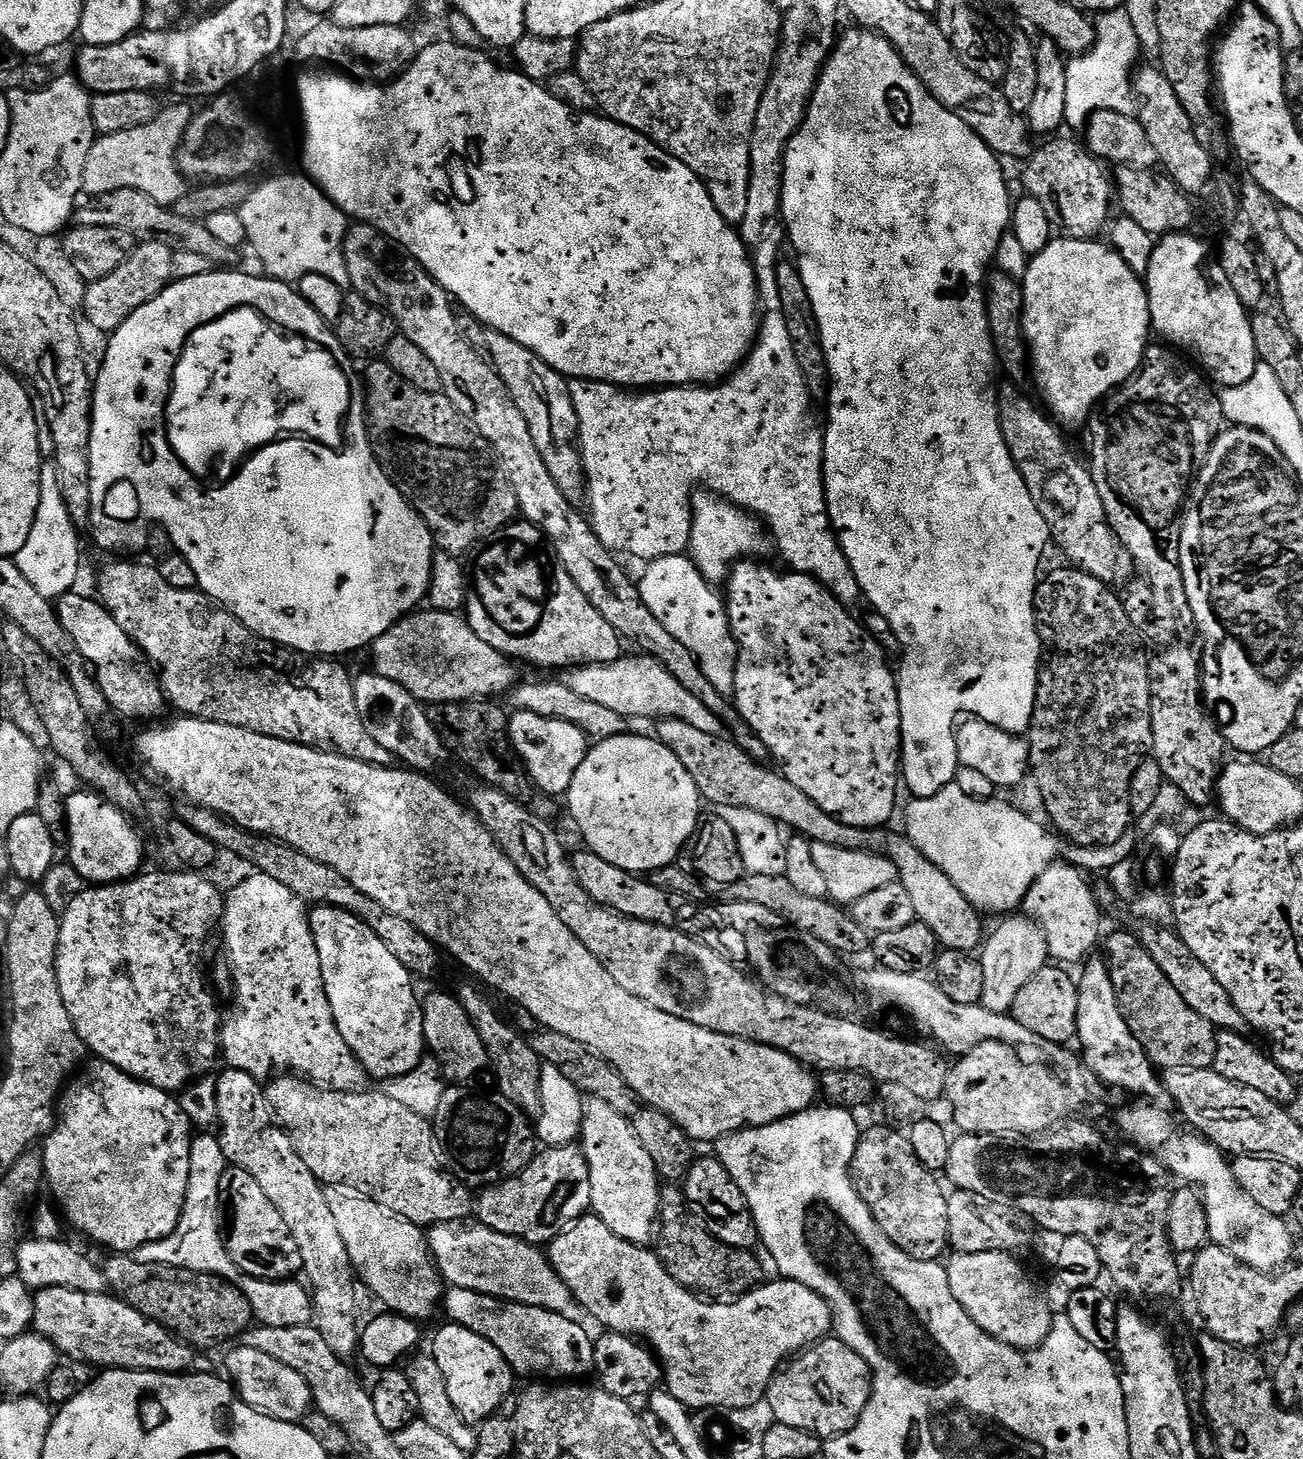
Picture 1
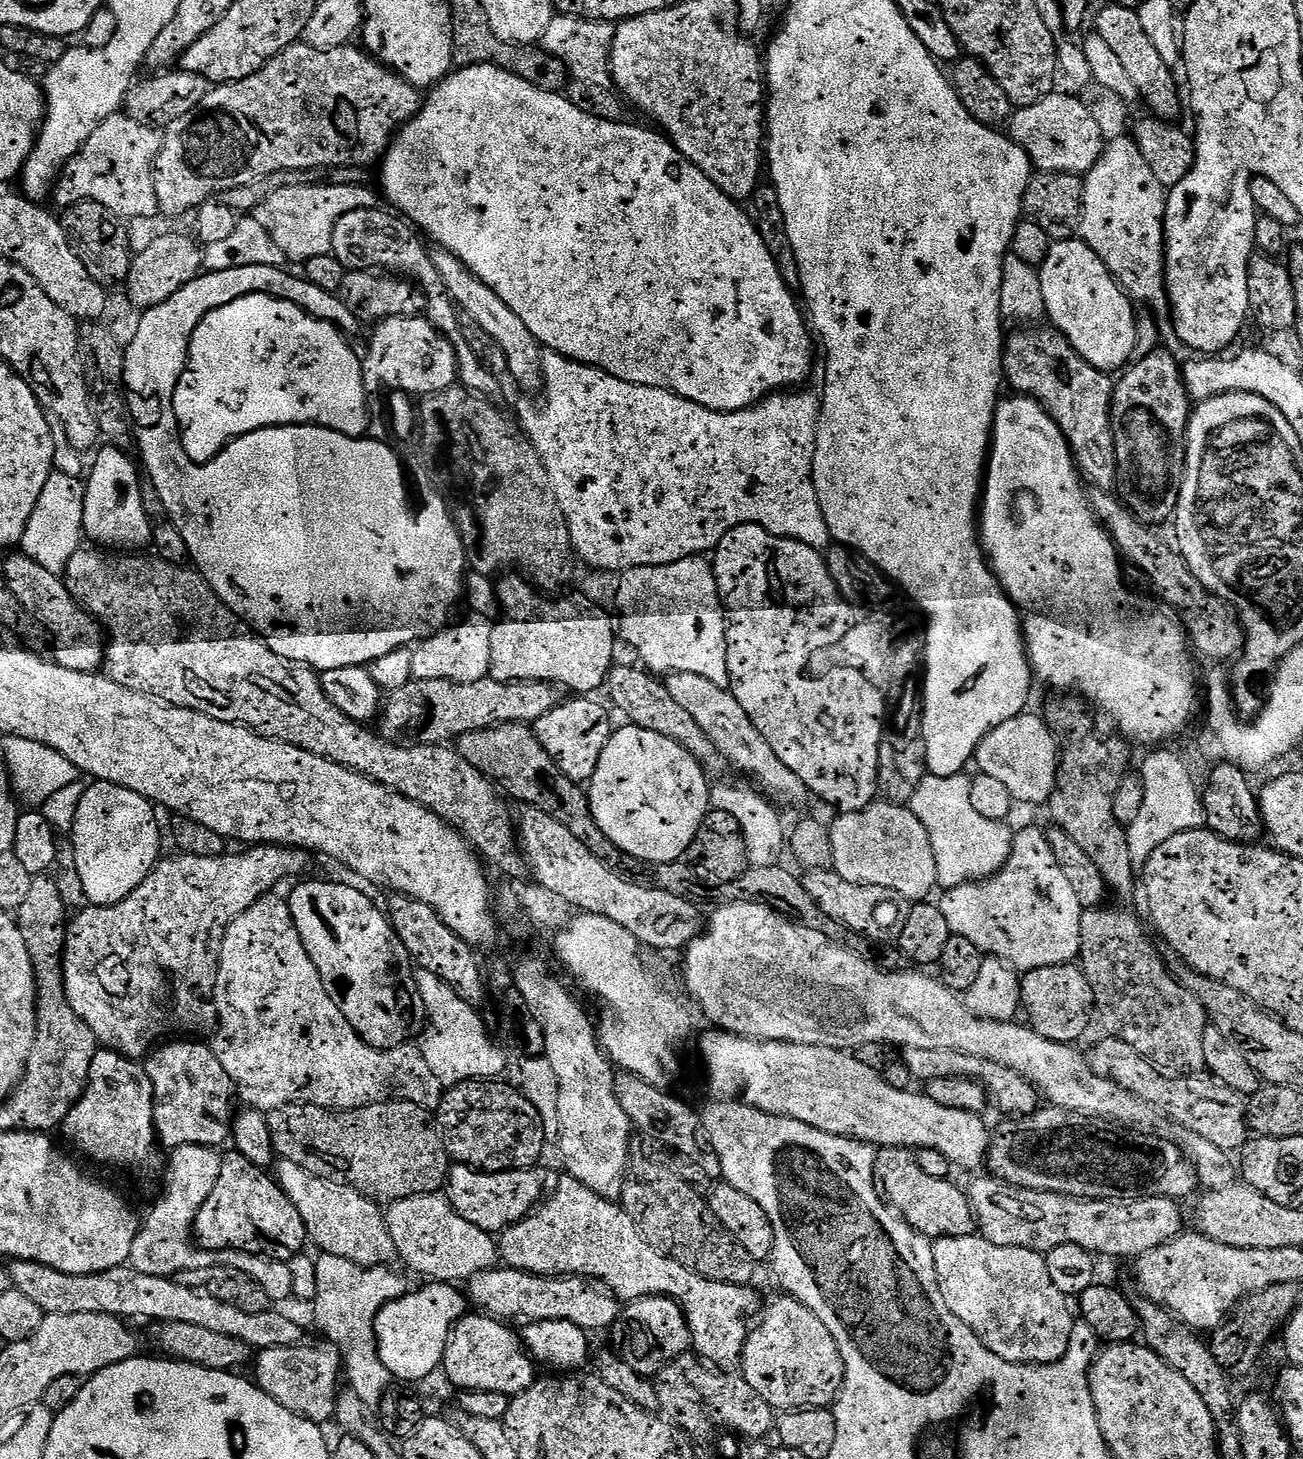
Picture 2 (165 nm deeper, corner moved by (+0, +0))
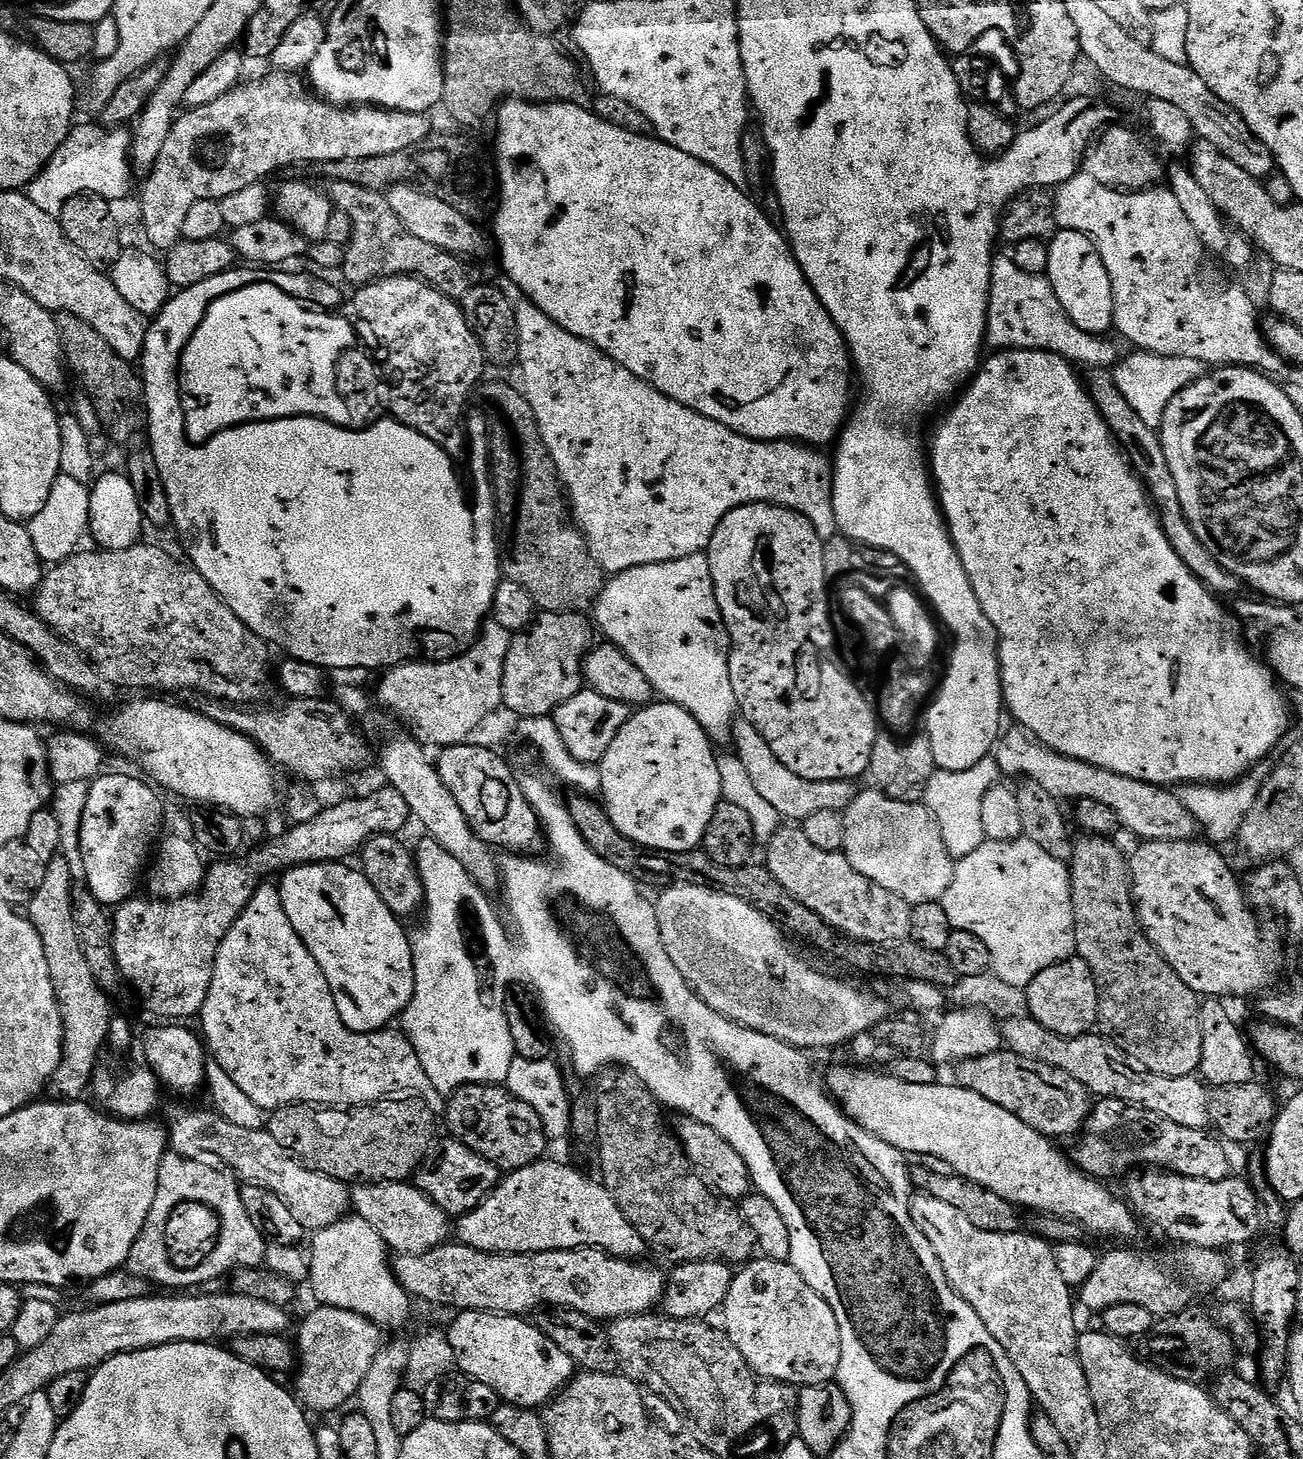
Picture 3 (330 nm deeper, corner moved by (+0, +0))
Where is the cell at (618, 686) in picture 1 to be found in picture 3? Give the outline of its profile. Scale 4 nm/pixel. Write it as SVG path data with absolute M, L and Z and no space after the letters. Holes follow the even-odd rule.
M737 719L732 726L732 744L735 755L739 756L742 766L746 766L749 777L754 782L758 794L778 810L778 814L788 822L802 822L810 818L810 814L819 814L822 810L834 810L841 814L854 802L858 788L853 781L835 780L834 782L810 782L806 778L798 778L794 770L786 770L782 762L778 762L778 754L766 746L766 738L750 726L746 719Z

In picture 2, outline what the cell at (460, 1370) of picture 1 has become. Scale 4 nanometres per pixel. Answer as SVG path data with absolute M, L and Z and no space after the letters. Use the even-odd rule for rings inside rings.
M467 1314L461 1317L449 1334L448 1345L445 1348L445 1356L442 1369L449 1376L450 1382L456 1390L472 1391L497 1391L508 1397L519 1396L534 1383L532 1366L534 1360L529 1355L523 1339L511 1332L509 1325L499 1318L493 1318L487 1314Z

